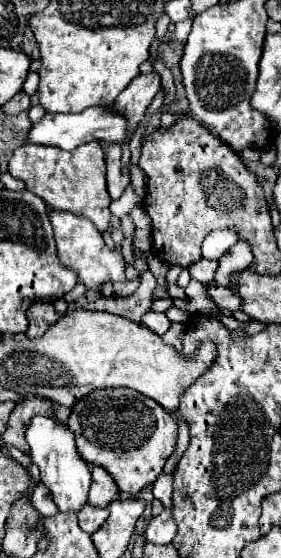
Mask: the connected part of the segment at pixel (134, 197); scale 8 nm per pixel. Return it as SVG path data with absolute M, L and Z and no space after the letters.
M130 183L119 199L112 200L109 209L112 215L120 219L122 216L129 214L134 207L137 207L139 201L140 197L135 193L134 188Z

